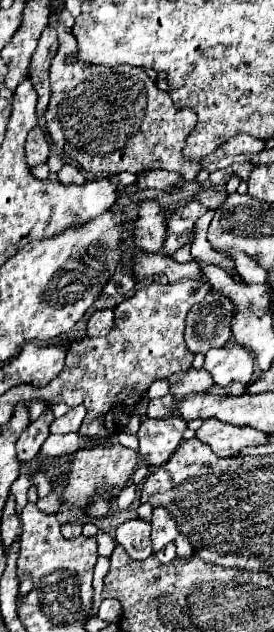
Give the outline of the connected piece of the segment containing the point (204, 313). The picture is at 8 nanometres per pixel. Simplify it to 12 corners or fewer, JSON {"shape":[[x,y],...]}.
{"shape":[[209,290],[187,314],[193,354],[229,344],[231,298]]}

